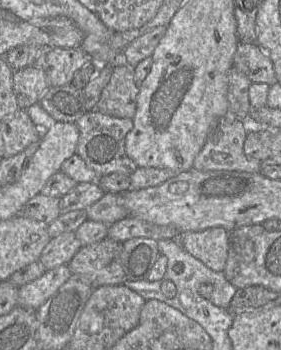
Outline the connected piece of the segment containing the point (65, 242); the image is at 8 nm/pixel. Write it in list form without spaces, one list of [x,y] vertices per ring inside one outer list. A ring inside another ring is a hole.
[[[65,232],[50,239],[43,249],[39,261],[46,271],[60,265],[68,265],[81,247],[74,232]]]

